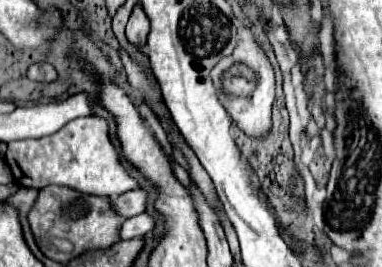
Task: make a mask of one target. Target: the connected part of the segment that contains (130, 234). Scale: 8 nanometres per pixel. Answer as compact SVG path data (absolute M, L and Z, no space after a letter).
M142 213L138 217L130 217L122 223L120 227L120 239L134 239L134 237L144 237L148 231L154 229L154 217L148 213Z

